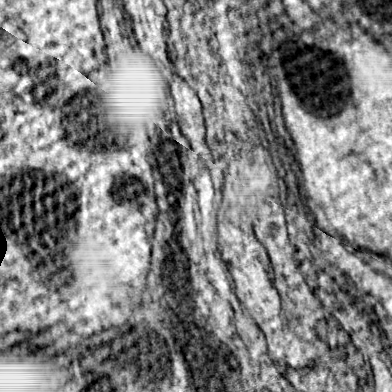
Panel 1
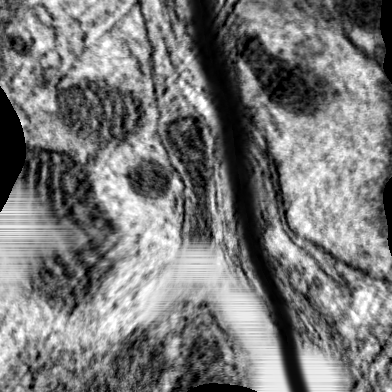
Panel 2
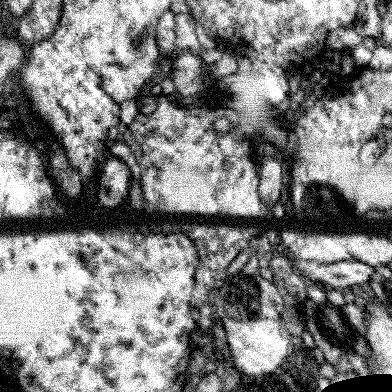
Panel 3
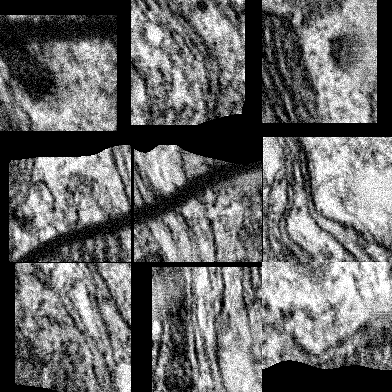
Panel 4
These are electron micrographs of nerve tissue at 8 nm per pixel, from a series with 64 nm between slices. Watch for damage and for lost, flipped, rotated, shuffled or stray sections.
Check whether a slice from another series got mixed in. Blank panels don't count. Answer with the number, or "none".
3

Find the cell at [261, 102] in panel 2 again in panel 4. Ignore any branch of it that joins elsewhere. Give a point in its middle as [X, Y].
[39, 51]

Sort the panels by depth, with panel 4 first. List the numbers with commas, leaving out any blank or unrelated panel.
4, 2, 1

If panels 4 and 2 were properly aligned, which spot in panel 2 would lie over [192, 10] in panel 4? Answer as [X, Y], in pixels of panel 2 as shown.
[310, 288]

